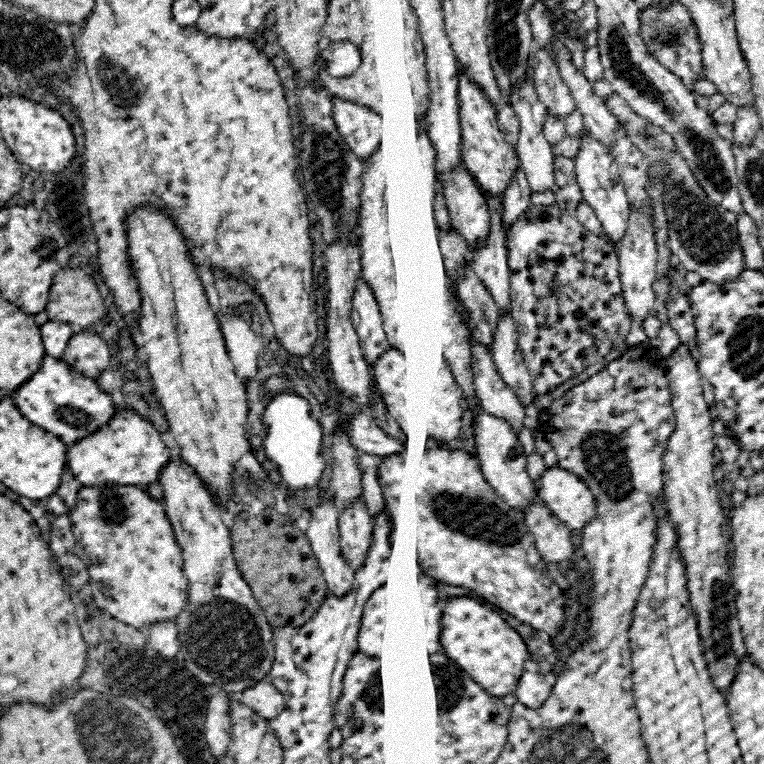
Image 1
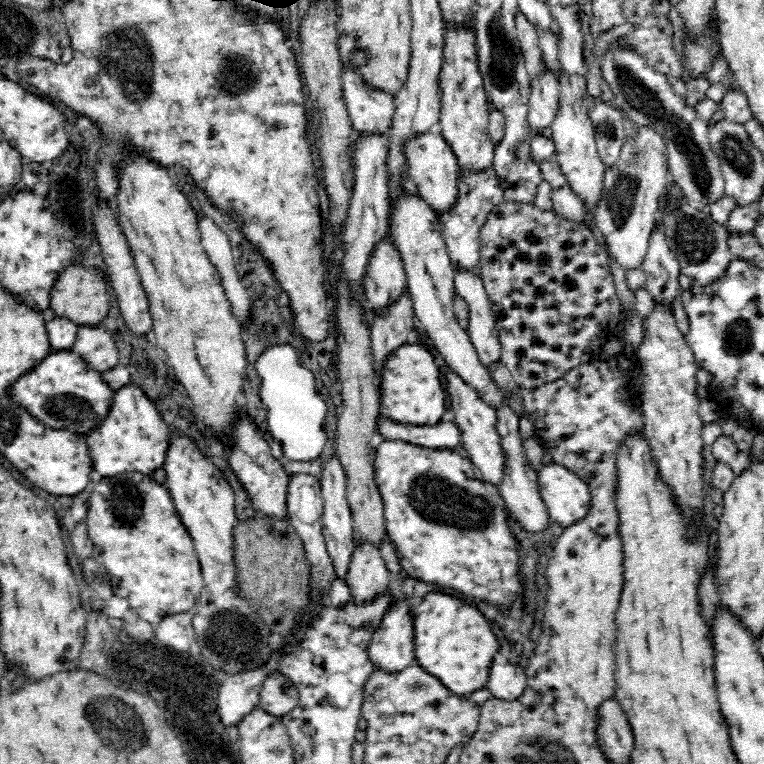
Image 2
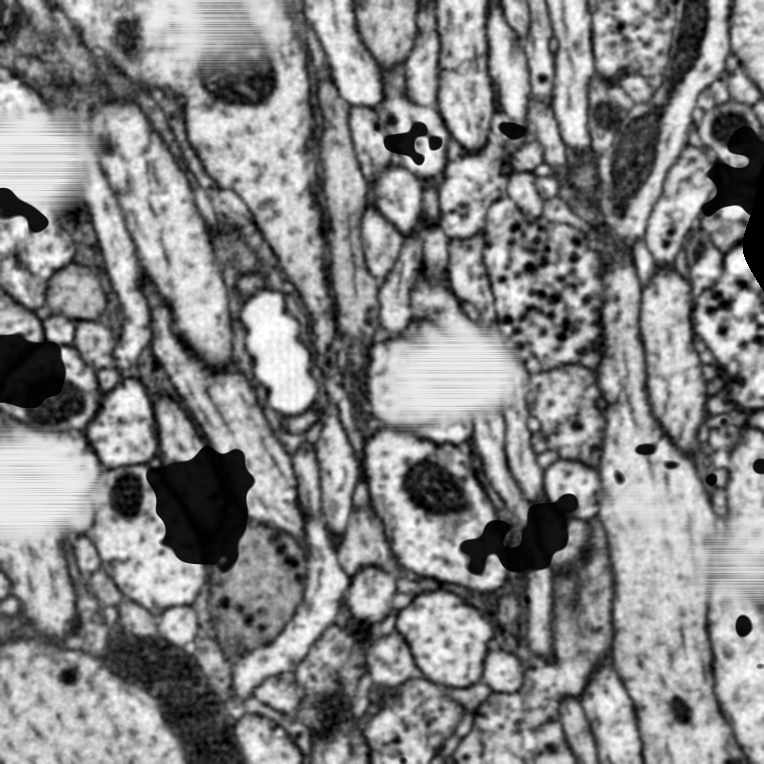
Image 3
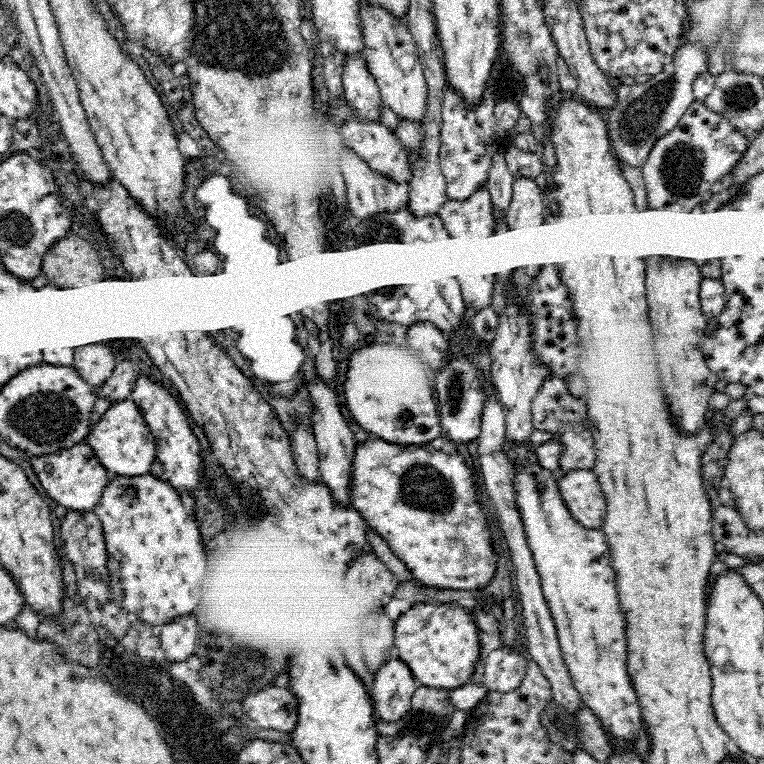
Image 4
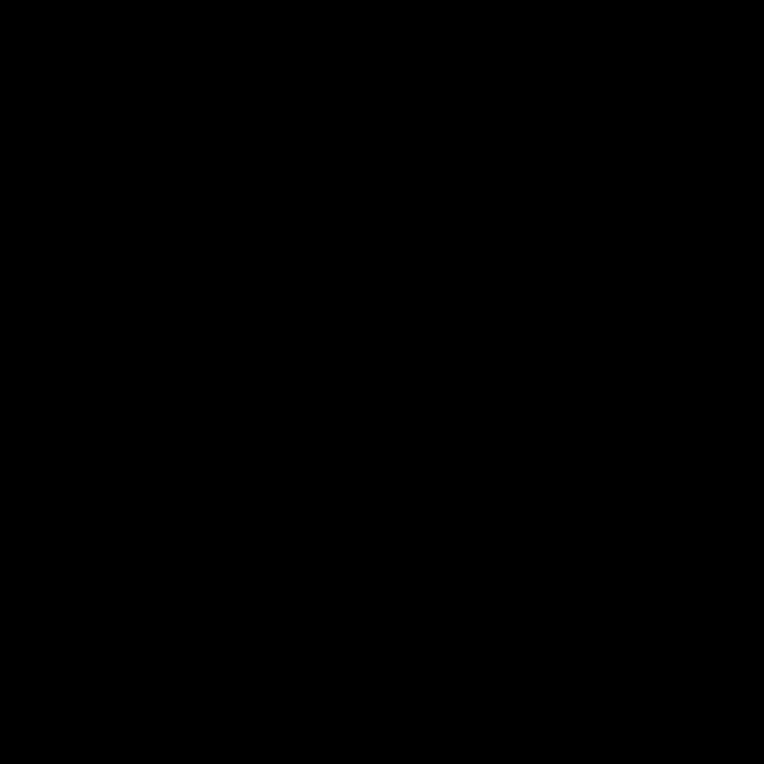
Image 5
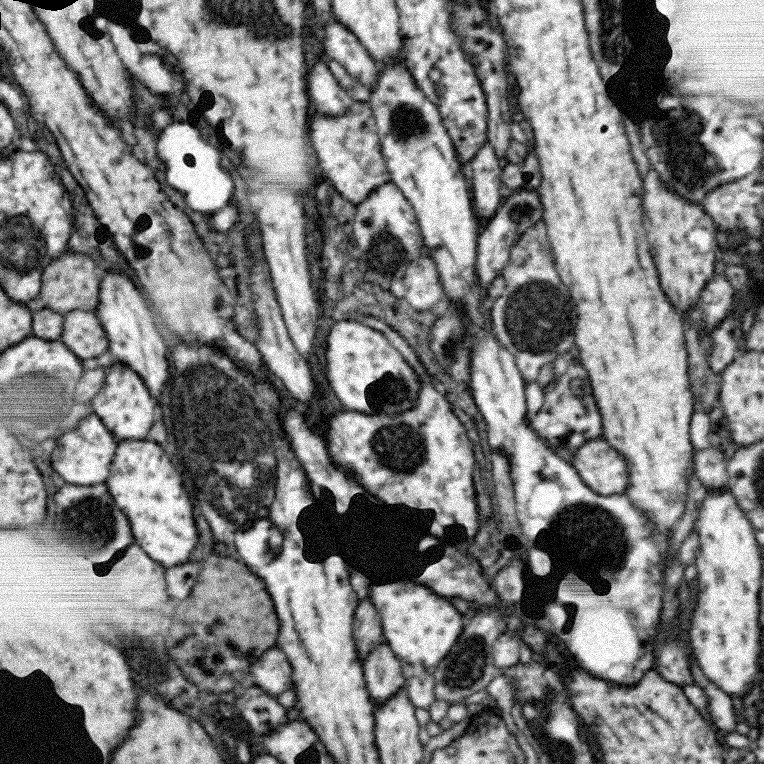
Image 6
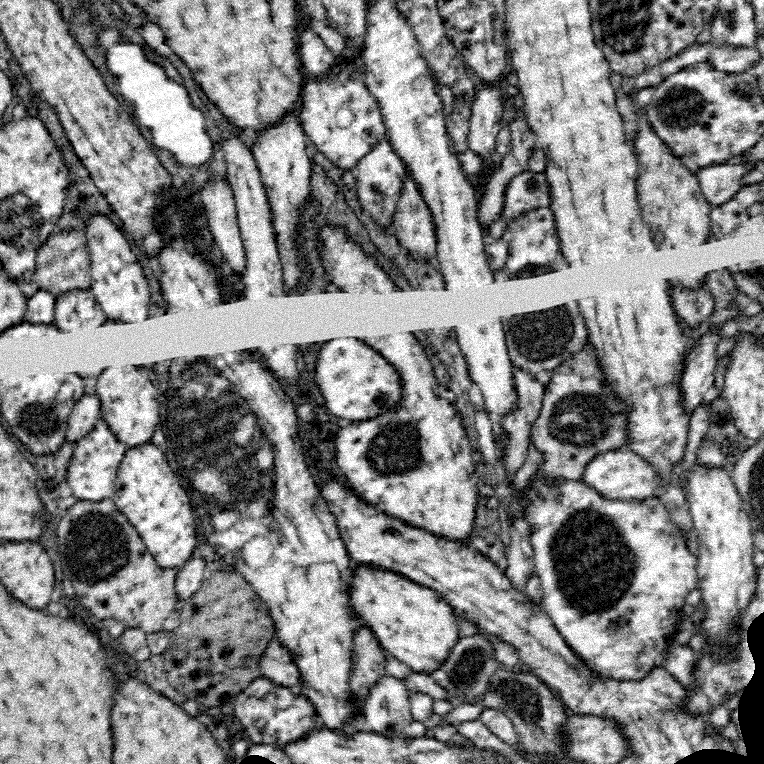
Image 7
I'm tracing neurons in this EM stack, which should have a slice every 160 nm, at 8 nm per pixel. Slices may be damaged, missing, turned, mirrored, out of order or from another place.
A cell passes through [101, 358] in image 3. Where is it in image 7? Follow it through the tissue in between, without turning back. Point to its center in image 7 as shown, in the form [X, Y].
[78, 314]

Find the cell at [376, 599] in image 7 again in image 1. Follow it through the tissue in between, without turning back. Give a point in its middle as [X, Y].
[484, 643]

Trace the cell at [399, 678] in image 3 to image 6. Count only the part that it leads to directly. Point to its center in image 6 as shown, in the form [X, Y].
[401, 754]

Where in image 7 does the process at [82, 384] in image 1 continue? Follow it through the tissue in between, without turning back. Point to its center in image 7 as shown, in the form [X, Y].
[36, 398]

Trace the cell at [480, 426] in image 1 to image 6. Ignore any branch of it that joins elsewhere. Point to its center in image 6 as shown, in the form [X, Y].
[422, 289]

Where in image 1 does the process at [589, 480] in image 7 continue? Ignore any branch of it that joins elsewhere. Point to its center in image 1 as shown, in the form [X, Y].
[571, 500]

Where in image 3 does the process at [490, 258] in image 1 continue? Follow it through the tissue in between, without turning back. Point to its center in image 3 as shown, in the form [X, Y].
[472, 183]

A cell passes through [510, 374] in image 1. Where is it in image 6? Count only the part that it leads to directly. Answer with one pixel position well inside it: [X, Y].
[486, 167]

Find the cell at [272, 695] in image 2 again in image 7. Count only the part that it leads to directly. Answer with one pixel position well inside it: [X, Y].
[277, 664]

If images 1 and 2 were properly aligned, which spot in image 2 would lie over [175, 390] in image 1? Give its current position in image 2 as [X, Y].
[186, 389]

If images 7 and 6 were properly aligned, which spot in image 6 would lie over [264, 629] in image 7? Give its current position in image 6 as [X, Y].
[263, 623]

